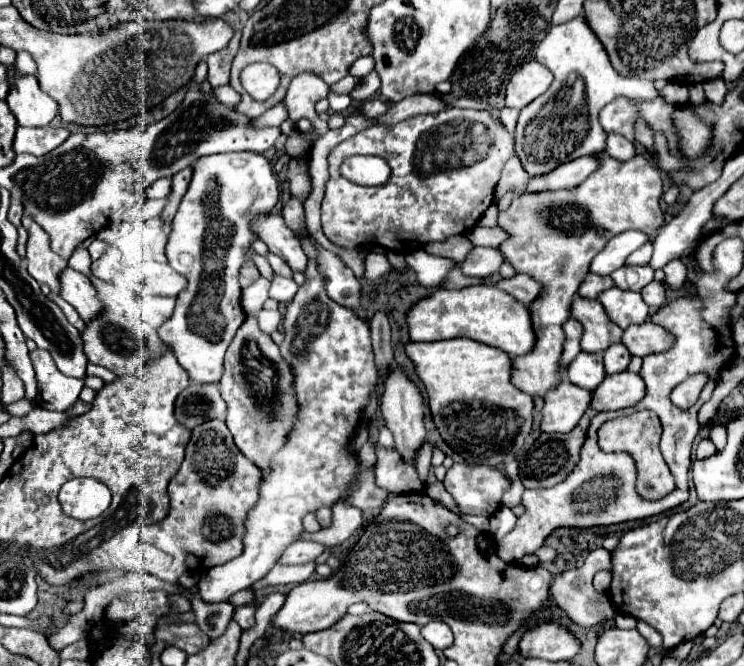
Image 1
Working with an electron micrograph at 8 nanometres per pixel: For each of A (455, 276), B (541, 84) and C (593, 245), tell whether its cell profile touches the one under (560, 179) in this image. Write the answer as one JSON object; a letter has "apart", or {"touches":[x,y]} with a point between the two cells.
{"A":"apart","B":"apart","C":{"touches":[568,188]}}

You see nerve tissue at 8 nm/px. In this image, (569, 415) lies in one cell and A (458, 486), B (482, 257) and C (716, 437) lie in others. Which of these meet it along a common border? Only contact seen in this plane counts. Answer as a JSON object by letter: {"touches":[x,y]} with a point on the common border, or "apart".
{"A":"apart","B":"apart","C":"apart"}

